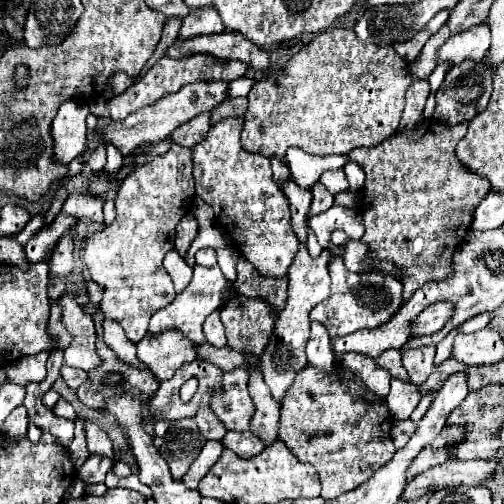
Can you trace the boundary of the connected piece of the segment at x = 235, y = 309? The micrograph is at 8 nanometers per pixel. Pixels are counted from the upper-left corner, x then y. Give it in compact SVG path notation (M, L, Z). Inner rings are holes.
M234 294L226 308L222 308L220 316L226 328L228 348L252 356L260 356L264 352L276 320L276 312L272 312L264 300L248 300Z

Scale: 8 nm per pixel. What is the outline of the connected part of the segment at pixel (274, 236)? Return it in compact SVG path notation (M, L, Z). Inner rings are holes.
M242 118L220 120L210 128L208 136L196 144L192 150L196 196L214 208L218 226L228 232L236 250L258 268L262 276L284 278L298 250L296 234L288 226L288 200L272 178L270 160L244 152L240 144L242 128Z

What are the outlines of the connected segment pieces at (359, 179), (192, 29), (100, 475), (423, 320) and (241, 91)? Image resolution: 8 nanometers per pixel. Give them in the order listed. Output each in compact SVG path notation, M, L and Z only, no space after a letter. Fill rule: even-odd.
M350 162L344 166L344 172L346 172L346 178L350 182L350 190L360 192L364 188L364 170L358 164Z
M202 6L202 8L192 8L188 12L178 38L184 40L184 38L200 36L200 34L218 34L218 32L224 32L224 22L220 22L216 8Z
M88 456L88 460L82 464L78 476L86 482L86 484L96 484L96 482L104 482L108 470L112 468L112 460L106 456Z
M436 302L432 306L428 306L412 324L412 332L414 336L418 334L434 334L440 332L446 322L452 318L454 314L454 304L450 302Z
M242 76L242 78L234 80L234 82L230 82L230 92L232 92L232 96L248 96L248 92L250 92L252 84L256 84L256 80L254 80L254 78Z

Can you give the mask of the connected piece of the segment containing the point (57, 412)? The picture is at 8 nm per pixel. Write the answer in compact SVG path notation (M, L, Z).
M60 398L60 400L58 400L58 404L52 408L52 412L54 412L54 416L68 418L68 420L74 420L74 416L76 416L76 412L74 412L72 404L70 404L70 402L66 402L64 398Z

